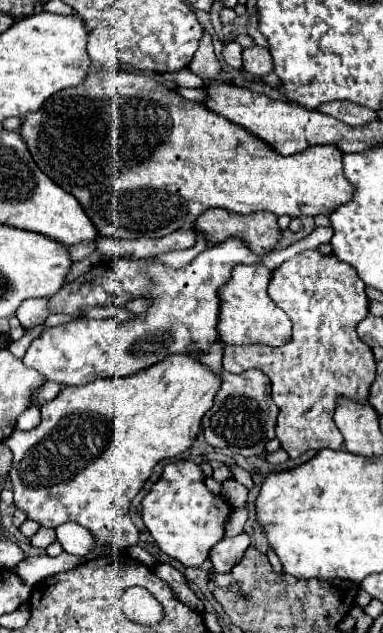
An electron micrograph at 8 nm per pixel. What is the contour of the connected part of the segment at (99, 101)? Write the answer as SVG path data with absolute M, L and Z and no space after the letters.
M104 66L94 74L90 72L82 84L50 96L38 112L30 112L24 118L20 136L40 170L80 200L96 230L112 238L162 238L178 228L190 228L208 208L226 208L238 214L268 210L276 216L328 216L354 196L354 188L350 188L342 172L344 152L336 146L316 144L304 152L282 156L264 140L210 112L204 104L184 100L176 90L118 66Z

